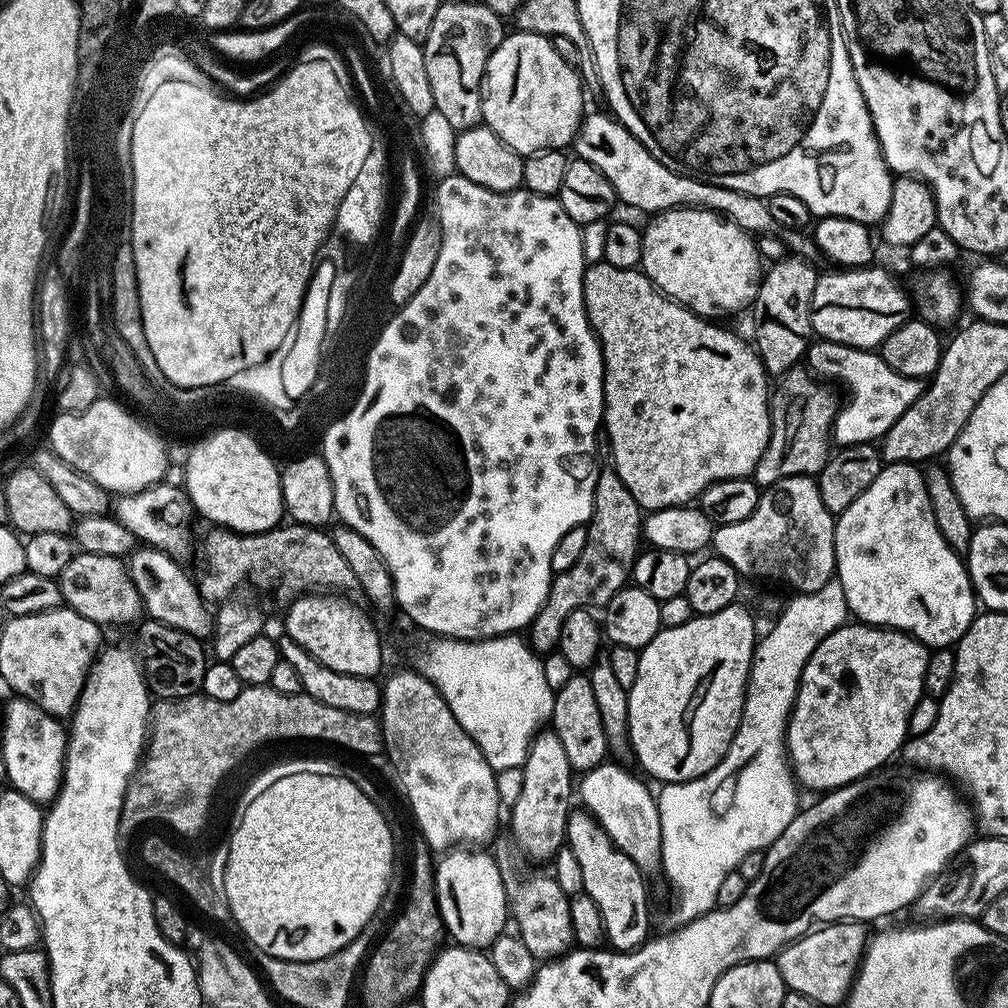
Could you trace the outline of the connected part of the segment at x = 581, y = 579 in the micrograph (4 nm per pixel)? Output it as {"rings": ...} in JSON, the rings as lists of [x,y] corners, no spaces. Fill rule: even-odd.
{"rings":[[[601,467],[596,473],[596,489],[592,503],[592,519],[588,521],[586,546],[578,562],[570,570],[553,575],[548,588],[548,597],[538,610],[530,625],[532,640],[530,647],[537,654],[548,654],[559,645],[562,622],[574,610],[586,608],[603,609],[614,598],[614,594],[629,583],[632,564],[642,548],[642,510],[626,490],[626,482],[616,472],[615,467]]]}

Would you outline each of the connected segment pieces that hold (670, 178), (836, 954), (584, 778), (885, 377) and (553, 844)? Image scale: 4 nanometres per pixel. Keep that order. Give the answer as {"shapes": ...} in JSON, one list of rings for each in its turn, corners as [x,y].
{"shapes":[[[[589,111],[580,122],[574,141],[575,155],[590,162],[614,186],[617,201],[629,204],[640,212],[659,214],[670,208],[705,208],[708,212],[718,212],[734,221],[739,228],[749,234],[772,234],[777,231],[774,217],[770,215],[767,199],[751,196],[721,184],[710,184],[695,176],[684,176],[670,170],[658,162],[642,146],[642,142],[607,111]]],[[[854,920],[828,922],[813,927],[798,940],[780,949],[774,962],[784,979],[785,989],[789,992],[806,994],[821,1006],[828,1004],[843,1005],[852,991],[856,974],[860,971],[860,961],[864,959],[864,949],[870,940],[863,923]]],[[[605,762],[597,768],[592,768],[583,773],[578,780],[578,796],[584,799],[583,807],[591,812],[592,817],[610,834],[612,843],[626,853],[638,866],[638,870],[644,873],[645,877],[652,878],[655,872],[661,871],[662,865],[660,855],[662,854],[662,830],[660,829],[660,810],[655,795],[648,793],[648,788],[636,776],[631,776],[624,768],[616,764]]],[[[820,340],[809,347],[806,364],[820,376],[833,376],[848,384],[852,391],[852,397],[846,400],[834,421],[834,440],[840,446],[879,441],[890,430],[890,426],[902,418],[904,411],[924,393],[926,387],[921,378],[910,378],[890,370],[890,366],[886,366],[884,359],[875,351],[851,348],[829,340]]],[[[541,730],[533,736],[523,769],[522,794],[518,802],[510,805],[512,836],[526,855],[536,860],[551,861],[565,843],[564,831],[568,825],[569,811],[573,807],[572,796],[574,800],[574,770],[555,732]]]]}

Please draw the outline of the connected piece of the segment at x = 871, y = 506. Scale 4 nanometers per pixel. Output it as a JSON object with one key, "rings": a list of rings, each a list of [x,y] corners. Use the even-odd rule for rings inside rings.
{"rings":[[[889,464],[881,467],[878,478],[874,478],[874,482],[870,482],[870,486],[866,486],[866,490],[862,490],[862,494],[858,494],[854,502],[850,502],[845,512],[839,513],[836,520],[836,576],[846,594],[849,613],[857,621],[907,632],[908,635],[916,637],[921,644],[932,650],[947,648],[959,642],[964,636],[964,631],[972,625],[978,615],[978,601],[972,590],[972,579],[968,576],[965,561],[961,553],[955,552],[946,542],[946,538],[942,538],[942,530],[938,530],[938,522],[934,522],[930,494],[926,494],[923,471],[916,464]]]}

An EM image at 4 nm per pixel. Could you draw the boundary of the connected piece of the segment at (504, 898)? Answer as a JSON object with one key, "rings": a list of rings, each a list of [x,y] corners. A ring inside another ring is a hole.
{"rings":[[[448,850],[439,857],[435,865],[436,901],[440,907],[440,917],[449,937],[453,936],[457,945],[477,950],[487,949],[505,931],[504,923],[510,920],[510,901],[504,889],[501,865],[484,850]]]}

